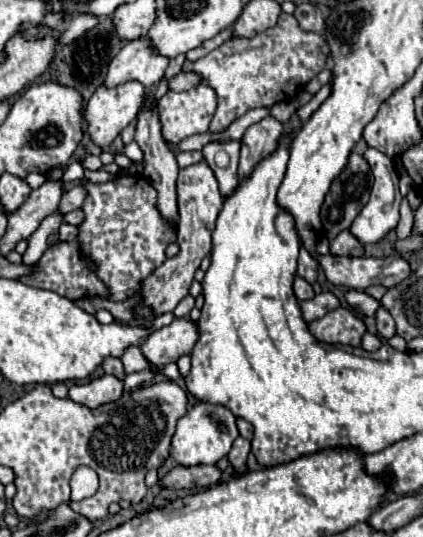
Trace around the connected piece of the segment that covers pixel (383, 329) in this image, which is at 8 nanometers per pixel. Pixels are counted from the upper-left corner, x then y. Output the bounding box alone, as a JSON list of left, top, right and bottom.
[376,308,396,338]

